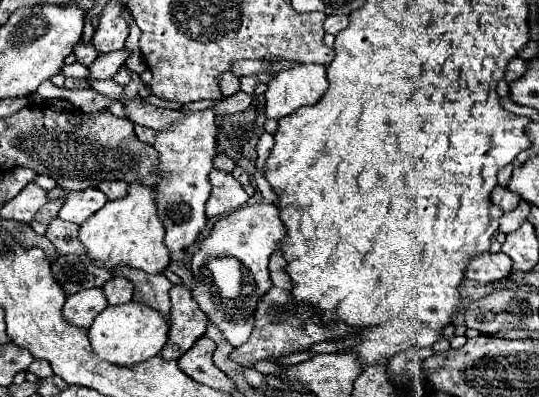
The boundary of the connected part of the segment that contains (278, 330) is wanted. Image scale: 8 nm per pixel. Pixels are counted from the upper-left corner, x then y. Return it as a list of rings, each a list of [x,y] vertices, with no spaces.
[[[277,250],[271,256],[271,260],[269,260],[269,274],[271,274],[273,286],[257,302],[255,324],[253,324],[253,332],[251,332],[249,340],[245,344],[241,344],[239,348],[231,350],[229,358],[233,362],[237,362],[239,366],[253,366],[259,360],[279,360],[283,356],[309,350],[317,342],[343,338],[343,336],[355,332],[355,328],[345,326],[345,322],[341,322],[341,320],[333,320],[333,322],[323,324],[323,320],[321,320],[323,314],[319,310],[315,310],[309,304],[293,300],[293,296],[291,296],[293,282],[289,278],[289,274],[285,272],[283,250]]]

